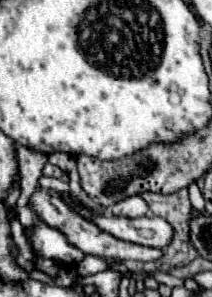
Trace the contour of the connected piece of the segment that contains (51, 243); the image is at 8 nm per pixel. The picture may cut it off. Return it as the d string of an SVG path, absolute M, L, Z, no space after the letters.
M36 223L34 237L30 239L30 245L36 255L54 259L54 261L58 261L58 265L76 267L84 257L84 253L80 249L72 247L60 231L56 231L44 223L40 223L40 225Z

